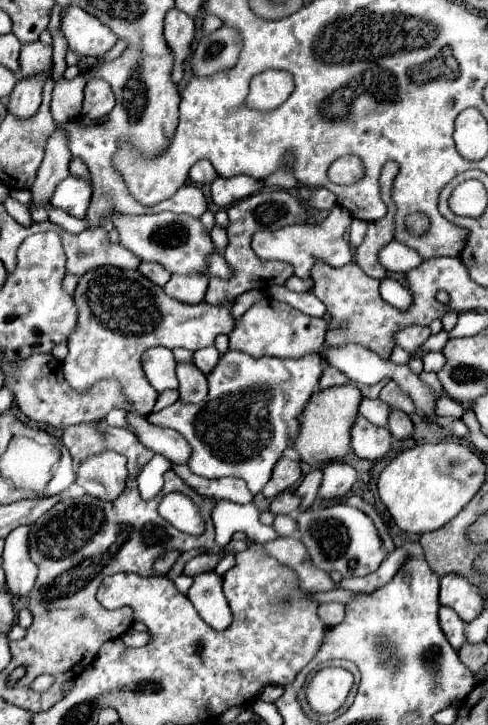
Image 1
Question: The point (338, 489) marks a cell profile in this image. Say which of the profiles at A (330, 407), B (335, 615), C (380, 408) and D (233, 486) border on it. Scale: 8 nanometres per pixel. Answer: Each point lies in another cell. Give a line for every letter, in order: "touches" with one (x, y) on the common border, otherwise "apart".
A: touches (331, 460)
B: apart
C: apart
D: apart

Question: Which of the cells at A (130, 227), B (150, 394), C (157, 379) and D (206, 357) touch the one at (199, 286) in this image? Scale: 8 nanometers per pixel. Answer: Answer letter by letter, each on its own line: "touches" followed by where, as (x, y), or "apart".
A: touches (188, 273)
B: touches (179, 299)
C: apart
D: apart

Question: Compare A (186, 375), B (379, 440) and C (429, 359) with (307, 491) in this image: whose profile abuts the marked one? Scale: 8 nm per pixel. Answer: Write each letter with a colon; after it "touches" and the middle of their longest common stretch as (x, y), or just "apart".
A: apart
B: apart
C: apart

